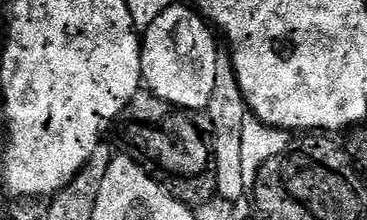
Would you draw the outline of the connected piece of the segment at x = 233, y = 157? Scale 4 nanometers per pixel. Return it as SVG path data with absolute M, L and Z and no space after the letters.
M218 55L218 66L214 74L214 90L210 94L206 115L212 134L212 149L218 174L216 191L222 199L240 202L244 191L249 187L242 170L242 122L246 122L249 114L248 103L242 94L242 86L238 86L231 55Z

